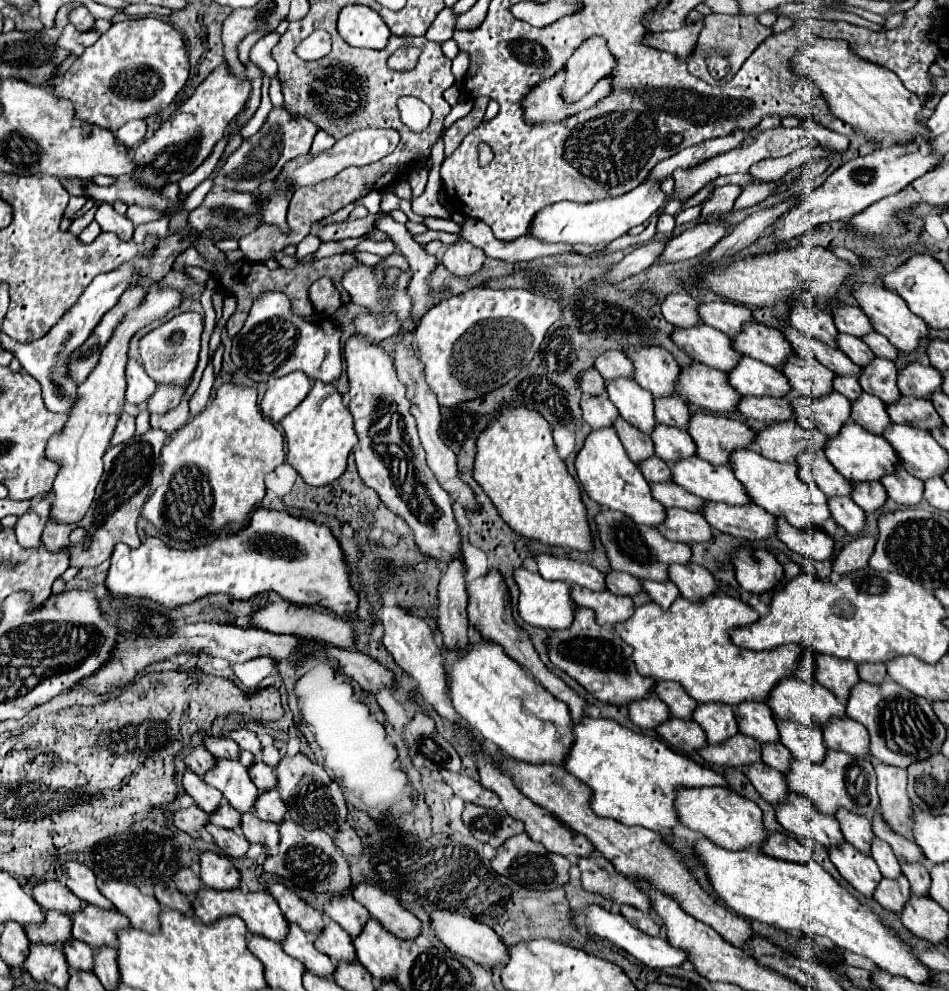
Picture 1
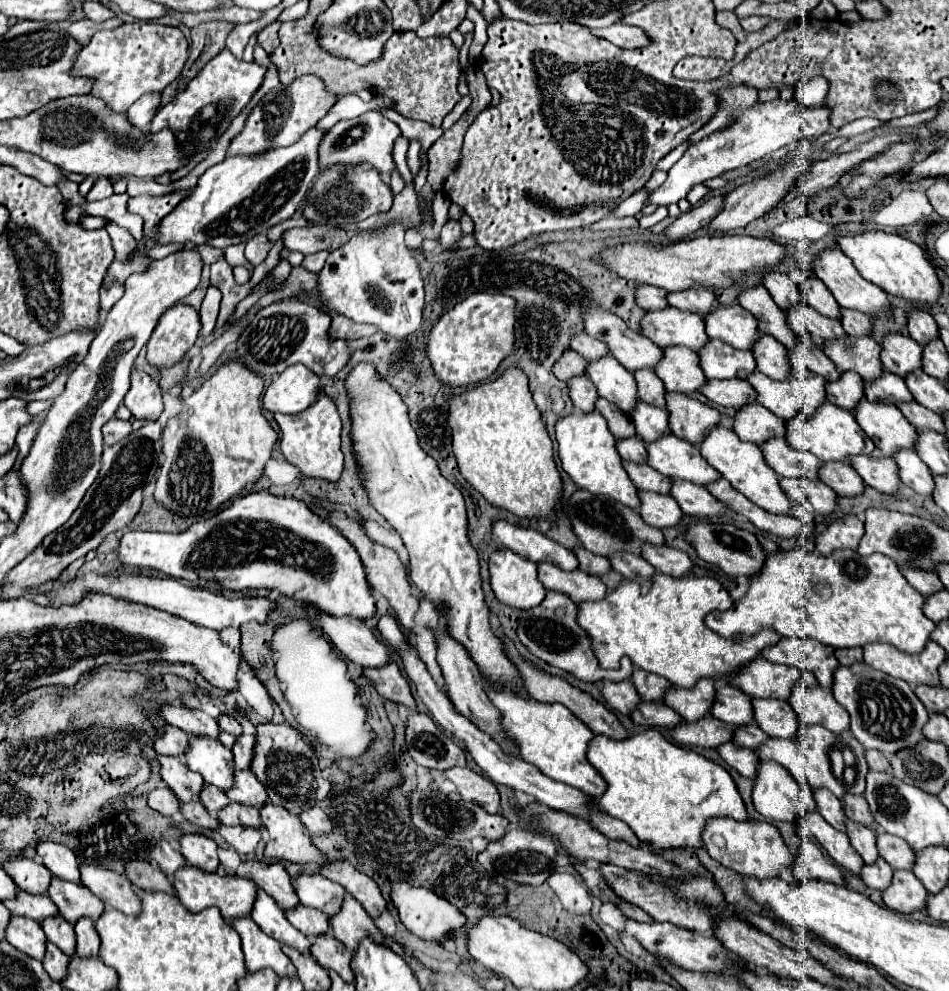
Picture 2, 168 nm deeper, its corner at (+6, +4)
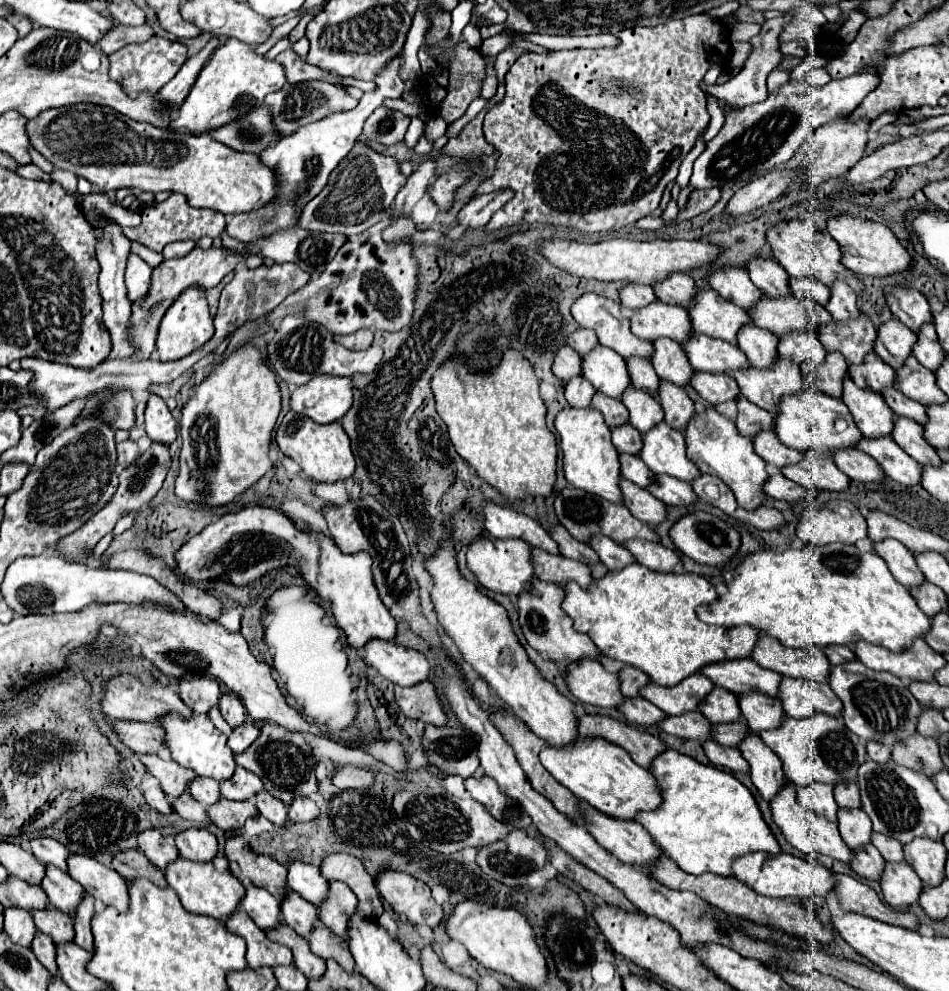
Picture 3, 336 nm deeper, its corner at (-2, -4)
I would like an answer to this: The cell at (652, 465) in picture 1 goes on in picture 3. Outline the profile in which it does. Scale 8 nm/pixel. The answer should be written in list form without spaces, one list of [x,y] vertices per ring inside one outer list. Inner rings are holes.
[[[632,425],[612,429],[612,443],[618,449],[618,453],[628,453],[638,457],[642,451],[642,437]]]

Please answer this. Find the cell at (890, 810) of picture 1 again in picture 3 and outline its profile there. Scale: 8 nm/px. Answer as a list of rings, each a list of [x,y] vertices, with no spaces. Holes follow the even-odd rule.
[[[868,743],[868,745],[866,745],[866,749],[868,749],[868,757],[870,757],[872,761],[880,763],[880,765],[884,765],[884,763],[888,763],[888,761],[892,759],[890,749],[888,749],[888,747],[884,747],[882,743]]]

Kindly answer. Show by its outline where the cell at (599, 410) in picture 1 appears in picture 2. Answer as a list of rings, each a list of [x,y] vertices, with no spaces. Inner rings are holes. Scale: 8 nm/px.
[[[576,375],[568,381],[568,395],[570,395],[576,411],[582,411],[582,413],[594,411],[594,403],[598,399],[598,393],[586,375]]]

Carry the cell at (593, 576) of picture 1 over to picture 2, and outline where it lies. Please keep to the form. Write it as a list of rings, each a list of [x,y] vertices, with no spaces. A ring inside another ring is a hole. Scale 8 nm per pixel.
[[[496,521],[492,525],[492,531],[504,547],[516,551],[518,555],[532,559],[534,563],[548,561],[566,571],[572,571],[578,567],[578,559],[570,549],[562,547],[560,543],[542,535],[540,531],[520,527],[520,525],[514,525],[508,521]]]

